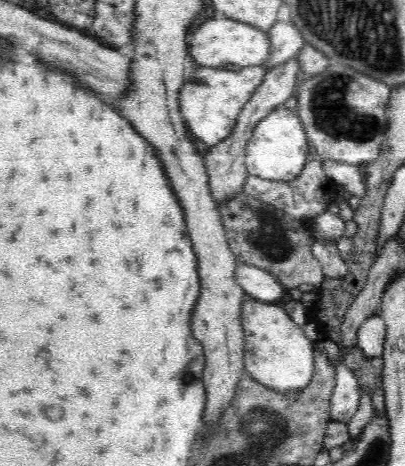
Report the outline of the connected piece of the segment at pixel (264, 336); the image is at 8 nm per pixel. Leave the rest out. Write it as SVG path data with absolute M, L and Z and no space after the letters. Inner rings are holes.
M261 299L247 300L240 306L240 324L244 332L244 370L251 378L275 391L299 391L308 386L315 372L312 342L277 304L263 304Z

